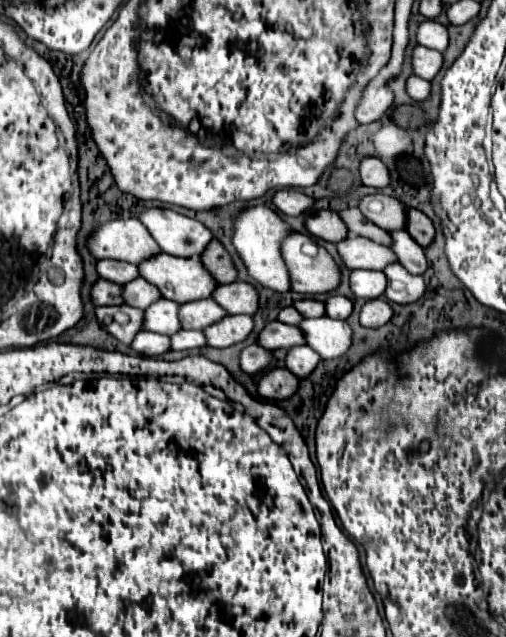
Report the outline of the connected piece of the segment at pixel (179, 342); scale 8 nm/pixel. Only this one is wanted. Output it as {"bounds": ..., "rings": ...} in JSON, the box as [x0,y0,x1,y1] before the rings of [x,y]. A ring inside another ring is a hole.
{"bounds":[170,331,206,349],"rings":[[[184,331],[170,335],[170,349],[200,349],[206,345],[206,339],[202,337],[202,331]]]}

